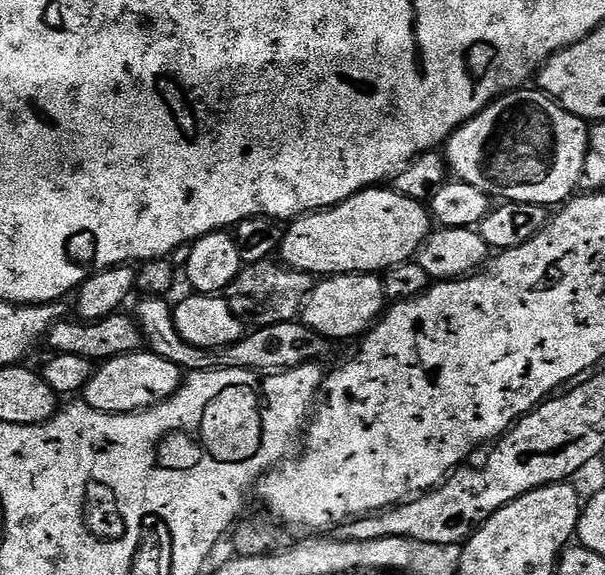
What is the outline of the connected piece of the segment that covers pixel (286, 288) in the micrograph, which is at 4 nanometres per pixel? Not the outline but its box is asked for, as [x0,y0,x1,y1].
[223,259,314,327]

